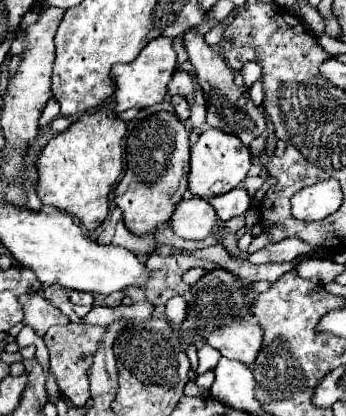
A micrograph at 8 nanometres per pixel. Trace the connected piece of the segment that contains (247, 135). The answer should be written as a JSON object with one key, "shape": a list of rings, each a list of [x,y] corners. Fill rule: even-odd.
{"shape":[[[188,30],[184,34],[184,46],[186,46],[190,62],[192,62],[194,70],[196,70],[196,80],[204,90],[204,100],[206,100],[206,110],[208,110],[206,122],[212,128],[236,134],[246,146],[250,146],[250,142],[266,130],[264,110],[252,104],[250,94],[246,92],[246,86],[240,88],[240,86],[234,84],[234,70],[226,64],[224,56],[222,56],[222,52],[218,48],[210,48],[204,42],[204,36],[200,36],[194,30]]]}

